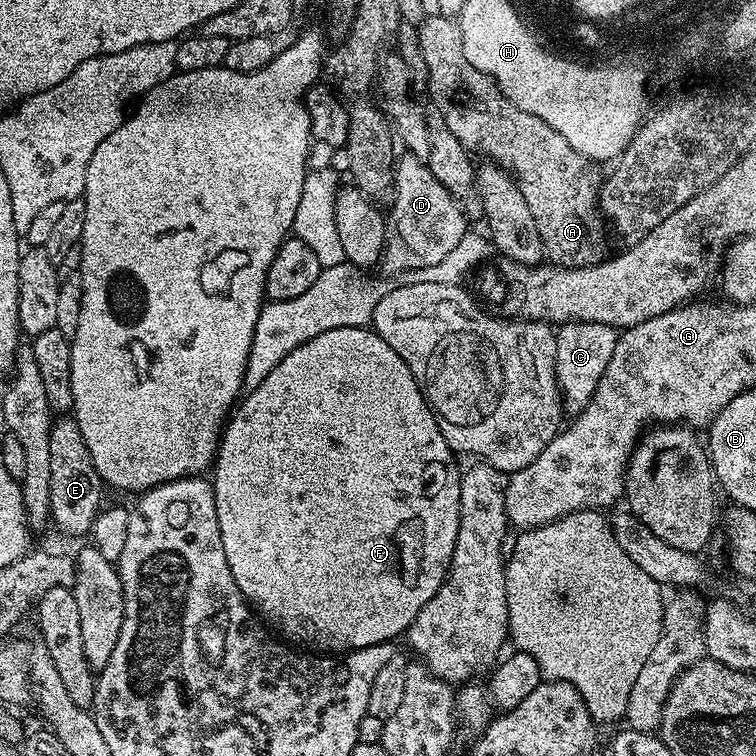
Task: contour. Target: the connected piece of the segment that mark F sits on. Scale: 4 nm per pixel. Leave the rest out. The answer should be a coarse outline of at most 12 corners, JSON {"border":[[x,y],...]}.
{"border":[[371,327],[290,350],[210,472],[251,607],[403,637],[457,457]]}

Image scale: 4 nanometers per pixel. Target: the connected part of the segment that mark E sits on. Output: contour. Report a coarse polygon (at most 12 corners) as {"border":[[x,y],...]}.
{"border":[[78,422],[50,430],[50,520],[91,533],[102,481]]}

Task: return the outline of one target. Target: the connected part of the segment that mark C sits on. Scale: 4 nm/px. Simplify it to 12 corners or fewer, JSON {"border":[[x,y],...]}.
{"border":[[561,323],[556,380],[565,413],[580,413],[614,354],[617,329]]}

